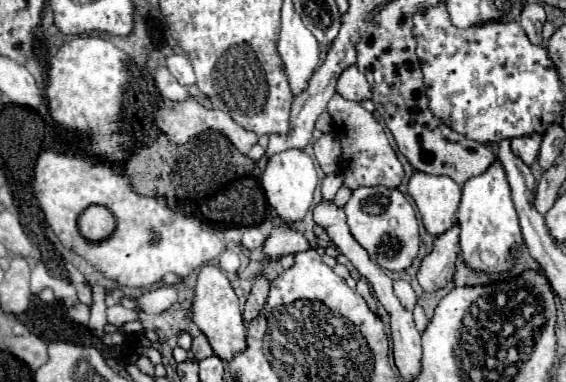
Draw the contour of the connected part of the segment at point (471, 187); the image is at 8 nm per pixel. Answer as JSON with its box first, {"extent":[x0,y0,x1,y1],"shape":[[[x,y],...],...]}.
{"extent":[456,160,522,272],"shape":[[[500,160],[492,162],[484,174],[470,178],[462,186],[462,202],[456,212],[460,224],[460,256],[474,270],[502,272],[512,266],[512,250],[522,244],[518,216],[510,198],[510,186]]]}

